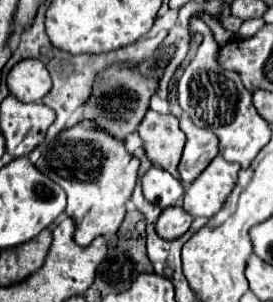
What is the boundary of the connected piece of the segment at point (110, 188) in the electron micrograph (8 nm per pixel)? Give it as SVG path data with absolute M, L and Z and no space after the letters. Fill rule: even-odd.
M80 121L70 129L60 131L44 147L36 169L56 181L68 195L66 215L76 221L74 241L88 245L98 235L114 235L124 221L126 201L138 179L140 161L126 149L124 141L114 139L104 129L96 129L94 121Z

